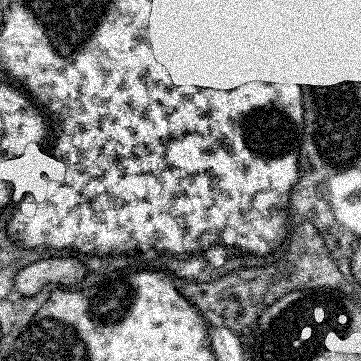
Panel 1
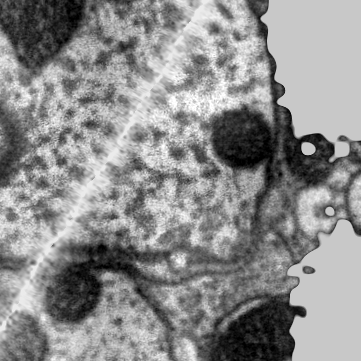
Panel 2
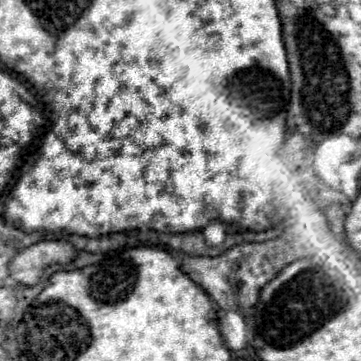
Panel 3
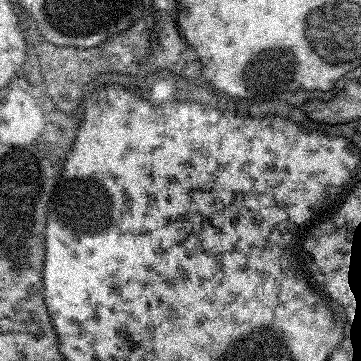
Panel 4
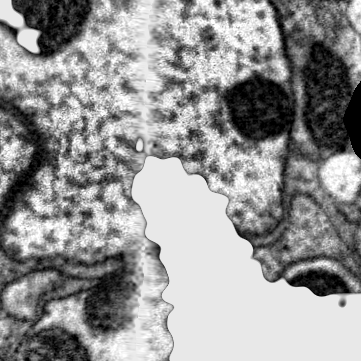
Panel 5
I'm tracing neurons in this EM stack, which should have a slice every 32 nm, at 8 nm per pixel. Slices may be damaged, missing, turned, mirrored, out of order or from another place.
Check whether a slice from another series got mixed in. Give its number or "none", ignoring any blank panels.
none

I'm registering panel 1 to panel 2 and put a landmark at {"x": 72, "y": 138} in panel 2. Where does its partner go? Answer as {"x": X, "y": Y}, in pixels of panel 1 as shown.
{"x": 109, "y": 124}

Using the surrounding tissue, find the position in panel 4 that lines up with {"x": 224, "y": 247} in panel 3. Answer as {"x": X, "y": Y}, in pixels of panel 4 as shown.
{"x": 155, "y": 77}

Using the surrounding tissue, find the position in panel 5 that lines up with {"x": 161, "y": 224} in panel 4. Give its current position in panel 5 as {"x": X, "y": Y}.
{"x": 178, "y": 110}

